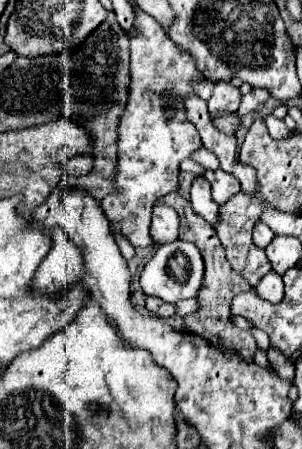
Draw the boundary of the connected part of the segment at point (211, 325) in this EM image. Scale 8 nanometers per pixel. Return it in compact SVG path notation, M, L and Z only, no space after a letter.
M172 192L172 194L164 196L164 198L160 198L158 204L168 204L168 206L176 208L176 212L180 216L180 230L178 230L180 236L178 238L196 244L198 250L200 250L200 254L202 254L202 258L204 258L204 264L206 264L204 288L200 290L200 296L198 296L200 310L196 314L184 318L182 332L188 332L188 334L196 334L200 338L206 338L208 344L218 346L218 348L224 348L228 352L246 352L246 360L254 360L254 354L258 350L254 336L252 334L246 334L244 330L236 328L230 322L230 300L236 294L250 290L248 280L244 280L238 272L232 270L232 266L228 264L228 260L224 256L224 248L222 248L220 240L216 240L216 232L212 232L212 226L204 218L196 216L196 212L192 212L190 202L184 200L180 192Z

